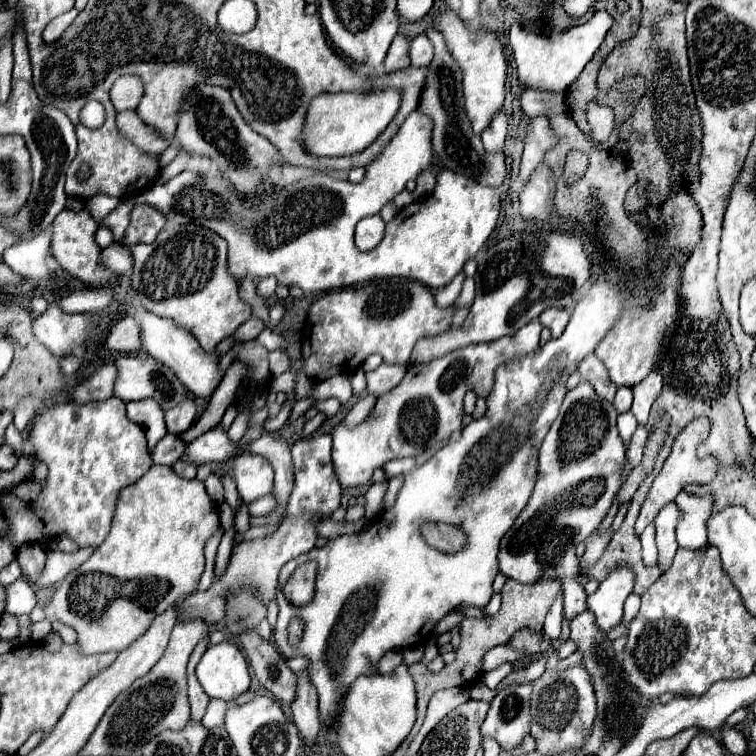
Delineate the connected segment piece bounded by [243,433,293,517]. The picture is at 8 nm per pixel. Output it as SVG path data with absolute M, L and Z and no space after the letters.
M261 435L259 439L251 441L243 453L255 453L255 455L263 455L273 467L275 467L275 473L277 473L277 483L273 487L273 495L279 499L279 507L271 513L273 515L279 515L285 511L285 505L287 505L287 499L289 499L289 493L293 489L293 463L291 463L291 449L289 445L281 445L277 439L273 439L271 435Z

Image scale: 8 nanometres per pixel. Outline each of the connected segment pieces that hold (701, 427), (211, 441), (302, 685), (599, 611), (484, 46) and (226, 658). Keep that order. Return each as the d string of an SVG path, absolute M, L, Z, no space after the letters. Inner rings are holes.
M701 417L701 419L693 419L678 435L675 443L673 443L671 455L667 457L667 461L665 461L661 473L657 475L657 479L655 479L655 483L653 483L653 487L651 487L651 491L649 491L649 495L647 495L647 499L645 499L645 503L643 503L643 507L641 507L641 515L639 515L637 523L635 523L635 531L637 531L637 533L641 533L649 523L653 523L653 519L657 517L657 513L659 513L667 503L675 501L675 497L679 495L679 491L683 489L685 483L709 483L711 477L717 475L717 461L715 461L715 459L711 459L711 457L709 457L709 459L697 459L697 457L695 457L697 443L703 441L703 439L707 439L710 429L711 425L709 419L707 419L707 417Z
M219 423L217 427L209 429L193 443L187 445L187 457L193 463L209 463L209 461L225 461L227 457L235 457L241 453L241 445L233 443L227 437L227 431Z
M299 671L295 675L297 675L297 689L295 689L295 699L291 703L293 721L299 727L301 737L307 743L313 743L321 729L319 709L317 709L317 691L313 689L313 683L309 681L307 671Z
M629 563L613 569L595 593L587 597L587 609L595 615L595 625L609 631L619 625L623 617L623 603L633 591L633 569Z
M445 7L445 11L439 11L433 17L433 25L435 29L445 37L447 49L451 53L451 57L457 61L457 65L463 71L463 97L465 97L465 113L471 121L473 133L481 133L493 119L493 115L501 109L503 99L505 99L505 79L507 79L507 63L505 63L505 55L503 55L503 45L499 41L499 37L493 31L477 31L477 29L469 29L469 25L465 25L455 13L449 13L449 9Z
M229 641L207 647L197 665L197 679L209 697L223 701L239 697L251 683L243 653Z

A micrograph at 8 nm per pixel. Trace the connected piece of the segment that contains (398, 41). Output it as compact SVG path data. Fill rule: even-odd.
M397 35L387 51L385 57L385 73L393 73L393 71L401 71L409 67L409 39L405 35Z

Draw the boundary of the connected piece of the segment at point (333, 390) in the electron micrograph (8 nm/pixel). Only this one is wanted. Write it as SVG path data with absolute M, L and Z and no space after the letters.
M335 375L331 379L325 379L325 381L319 381L313 389L313 397L323 401L323 399L329 399L329 397L337 397L341 403L347 403L351 399L351 385L349 385L349 379L347 375Z

